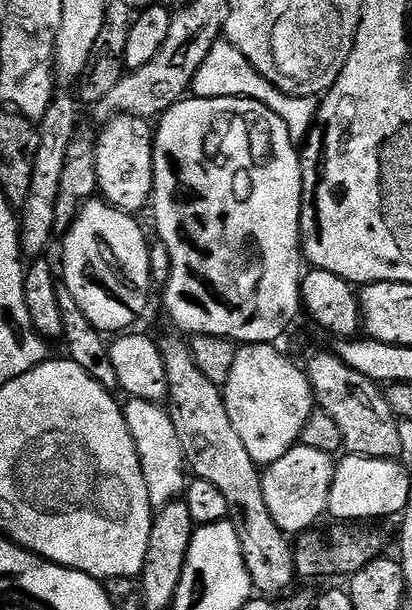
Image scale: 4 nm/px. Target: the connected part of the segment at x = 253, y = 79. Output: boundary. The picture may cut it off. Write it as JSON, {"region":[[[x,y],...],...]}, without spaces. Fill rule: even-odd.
{"region":[[[226,39],[217,40],[213,45],[210,55],[198,67],[198,71],[192,80],[191,96],[205,97],[206,99],[226,99],[227,97],[245,97],[251,101],[262,103],[286,123],[293,141],[297,143],[307,142],[308,132],[316,121],[318,108],[317,98],[314,97],[291,97],[286,95],[276,85],[271,85],[256,68]]]}

